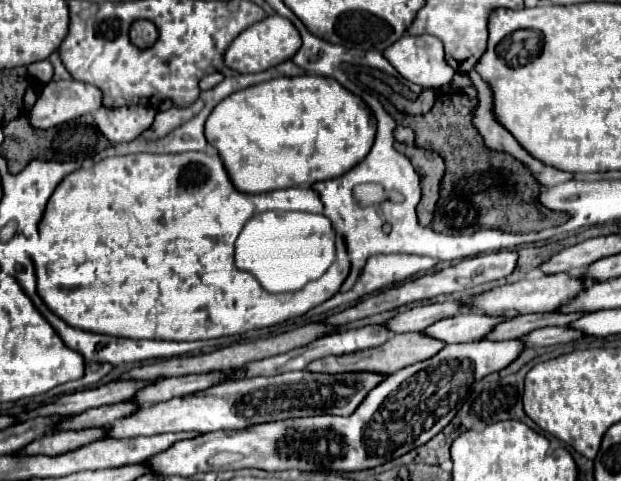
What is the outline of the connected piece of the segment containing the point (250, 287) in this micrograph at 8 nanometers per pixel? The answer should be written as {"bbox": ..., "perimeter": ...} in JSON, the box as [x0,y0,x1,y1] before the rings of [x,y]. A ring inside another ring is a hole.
{"bbox":[32,153,350,341],"perimeter":[[[138,153],[138,155],[124,155],[124,157],[108,157],[96,163],[90,169],[78,169],[70,175],[66,175],[56,191],[52,193],[42,221],[38,225],[40,241],[36,251],[32,253],[32,263],[36,271],[36,291],[42,297],[42,301],[48,305],[48,309],[62,317],[62,321],[70,323],[70,326],[92,333],[102,333],[102,335],[112,335],[112,337],[122,337],[122,333],[154,333],[154,335],[132,335],[132,339],[164,339],[164,341],[198,341],[198,339],[216,339],[224,335],[238,335],[246,333],[250,329],[262,329],[270,327],[276,323],[282,323],[290,317],[304,315],[312,307],[328,301],[330,295],[338,293],[344,277],[350,273],[350,265],[346,265],[346,253],[336,257],[330,269],[316,279],[310,281],[306,287],[292,291],[292,293],[268,293],[258,285],[258,281],[250,275],[240,271],[234,265],[234,243],[238,239],[238,233],[246,225],[246,221],[258,213],[264,211],[310,211],[310,213],[320,213],[322,203],[318,193],[312,189],[302,189],[302,187],[290,187],[290,189],[280,189],[280,191],[270,191],[270,193],[260,193],[260,195],[248,195],[240,193],[232,187],[228,173],[220,161],[218,155],[206,155],[206,153],[178,153],[178,155],[152,155],[152,153]]]}

